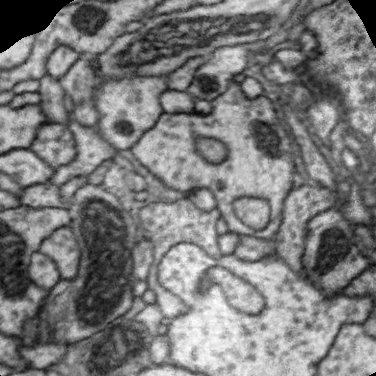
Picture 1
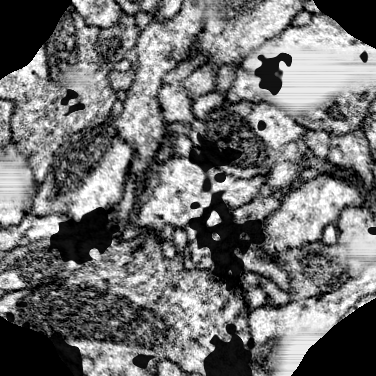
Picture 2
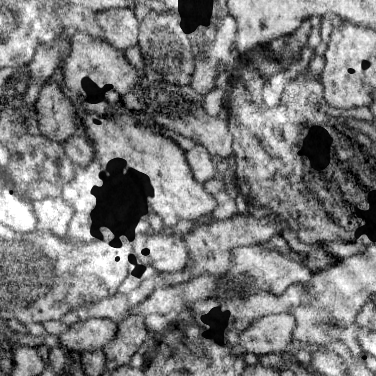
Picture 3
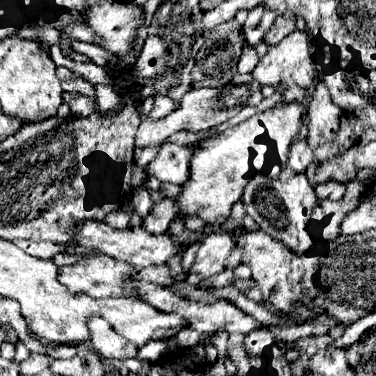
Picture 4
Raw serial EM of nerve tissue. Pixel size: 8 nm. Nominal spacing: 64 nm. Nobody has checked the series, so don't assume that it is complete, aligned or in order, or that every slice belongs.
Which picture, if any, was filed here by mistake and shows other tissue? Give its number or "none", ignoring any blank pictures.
1

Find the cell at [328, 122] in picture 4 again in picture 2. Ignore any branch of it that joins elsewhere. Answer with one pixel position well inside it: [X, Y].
[350, 148]

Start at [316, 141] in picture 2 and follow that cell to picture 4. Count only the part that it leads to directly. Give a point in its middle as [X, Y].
[301, 155]

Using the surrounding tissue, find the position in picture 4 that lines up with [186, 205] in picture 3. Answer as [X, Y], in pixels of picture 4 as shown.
[197, 204]

